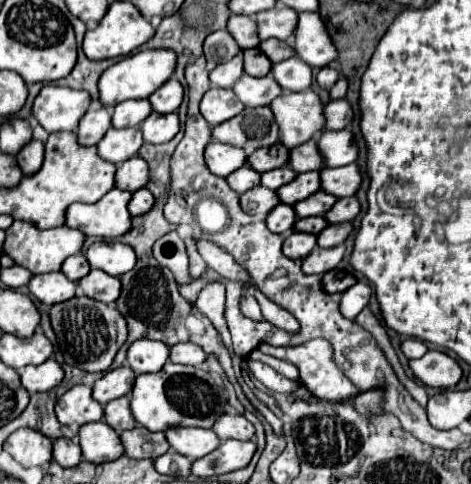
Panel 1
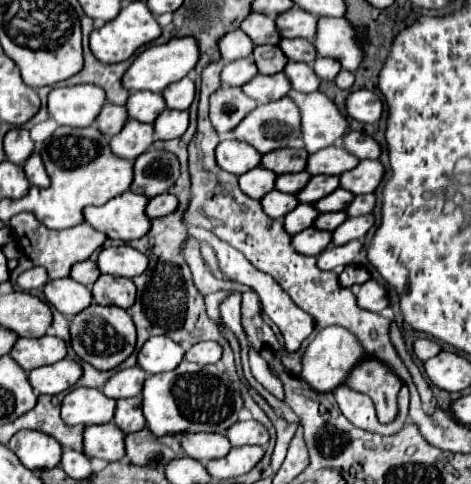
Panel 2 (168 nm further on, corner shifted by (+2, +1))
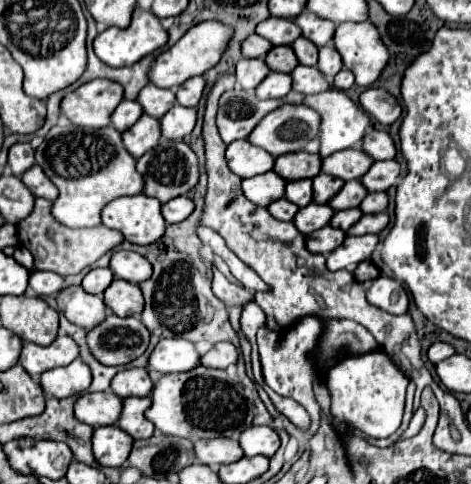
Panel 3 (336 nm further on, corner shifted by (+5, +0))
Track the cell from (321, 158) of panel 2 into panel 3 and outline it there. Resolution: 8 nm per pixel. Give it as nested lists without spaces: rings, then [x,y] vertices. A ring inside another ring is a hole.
[[[344,149],[322,159],[322,173],[350,181],[350,179],[362,177],[362,173],[370,169],[370,165],[372,165],[372,159],[364,151]]]

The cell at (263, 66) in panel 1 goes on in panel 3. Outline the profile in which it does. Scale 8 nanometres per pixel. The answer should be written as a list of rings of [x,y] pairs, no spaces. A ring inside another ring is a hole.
[[[288,45],[286,47],[272,47],[266,53],[264,61],[270,67],[270,71],[278,71],[278,73],[290,73],[298,65],[298,59],[294,57],[294,51]]]

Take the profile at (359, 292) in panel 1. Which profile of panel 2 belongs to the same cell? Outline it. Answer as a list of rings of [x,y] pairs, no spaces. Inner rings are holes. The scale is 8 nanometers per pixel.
[[[367,280],[359,292],[357,292],[357,302],[361,308],[371,310],[371,312],[383,312],[389,306],[389,298],[387,298],[387,290],[385,286],[381,286],[375,280]]]

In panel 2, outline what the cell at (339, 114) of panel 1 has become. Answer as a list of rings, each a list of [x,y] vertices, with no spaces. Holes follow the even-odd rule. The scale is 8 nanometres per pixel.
[[[357,90],[347,98],[347,114],[359,122],[377,122],[383,114],[383,102],[371,90]]]

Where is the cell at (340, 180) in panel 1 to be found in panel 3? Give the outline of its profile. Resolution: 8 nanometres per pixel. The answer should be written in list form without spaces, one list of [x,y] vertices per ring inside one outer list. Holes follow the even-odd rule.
[[[374,161],[372,167],[358,179],[368,191],[386,191],[400,175],[398,161]]]

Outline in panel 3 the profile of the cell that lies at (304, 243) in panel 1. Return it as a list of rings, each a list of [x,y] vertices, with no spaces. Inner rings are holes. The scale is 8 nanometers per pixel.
[[[326,225],[306,237],[306,249],[310,253],[326,255],[326,253],[334,251],[338,245],[342,245],[344,237],[346,237],[346,233],[342,229],[334,229],[334,227]]]

